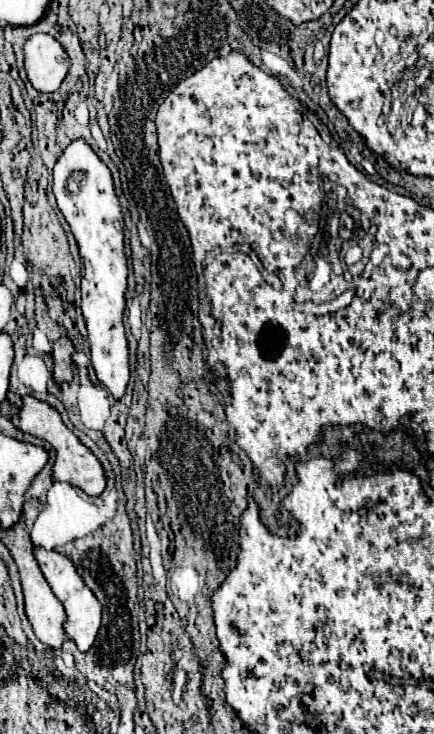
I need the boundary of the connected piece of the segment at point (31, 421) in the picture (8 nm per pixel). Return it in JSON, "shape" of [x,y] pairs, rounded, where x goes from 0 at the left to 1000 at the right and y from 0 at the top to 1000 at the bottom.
{"shape":[[[53,540],[53,553],[39,564],[39,572],[35,572],[35,580],[58,589],[58,591],[71,591],[90,599],[104,599],[113,602],[122,610],[127,610],[127,629],[122,629],[122,638],[118,638],[118,649],[127,657],[154,657],[154,659],[168,659],[177,665],[187,665],[200,676],[228,676],[237,668],[242,668],[242,643],[228,632],[228,627],[210,619],[210,613],[182,602],[182,597],[145,578],[136,561],[94,548],[94,545],[81,545],[76,540]]]}

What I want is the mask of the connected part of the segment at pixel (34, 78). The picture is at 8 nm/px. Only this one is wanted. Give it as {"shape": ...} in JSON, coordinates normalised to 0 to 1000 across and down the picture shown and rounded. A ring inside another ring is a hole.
{"shape":[[[76,46],[58,63],[58,101],[85,125],[127,125],[159,95],[145,63],[113,46]]]}

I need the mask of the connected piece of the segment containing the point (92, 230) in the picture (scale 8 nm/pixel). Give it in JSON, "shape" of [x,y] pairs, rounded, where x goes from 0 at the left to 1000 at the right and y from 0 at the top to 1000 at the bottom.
{"shape":[[[196,191],[164,193],[122,226],[122,264],[150,294],[191,357],[187,425],[210,471],[210,493],[224,518],[279,545],[297,520],[297,474],[283,447],[293,357],[283,346],[283,292],[260,259],[251,229],[219,213]]]}

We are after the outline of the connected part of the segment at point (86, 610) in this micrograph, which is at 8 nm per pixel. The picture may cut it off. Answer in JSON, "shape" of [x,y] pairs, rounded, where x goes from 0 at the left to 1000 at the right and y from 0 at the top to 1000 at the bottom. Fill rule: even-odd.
{"shape":[[[81,747],[81,763],[104,785],[104,790],[113,793],[122,809],[141,817],[141,823],[150,826],[150,837],[154,837],[154,845],[145,850],[145,858],[150,864],[177,877],[177,883],[187,888],[200,888],[210,880],[214,880],[214,872],[224,866],[224,858],[233,853],[233,826],[228,826],[228,817],[210,809],[210,804],[200,804],[196,793],[182,787],[168,766],[127,752],[127,749],[99,749],[99,747]]]}

